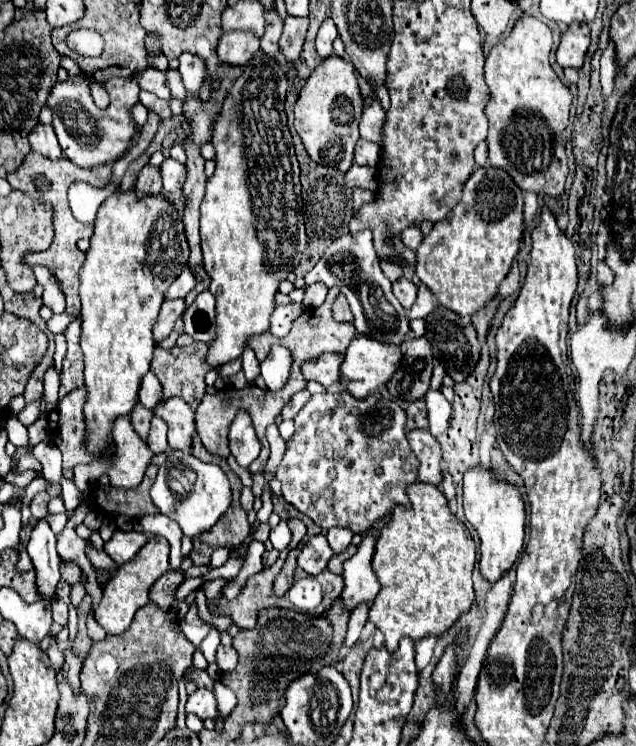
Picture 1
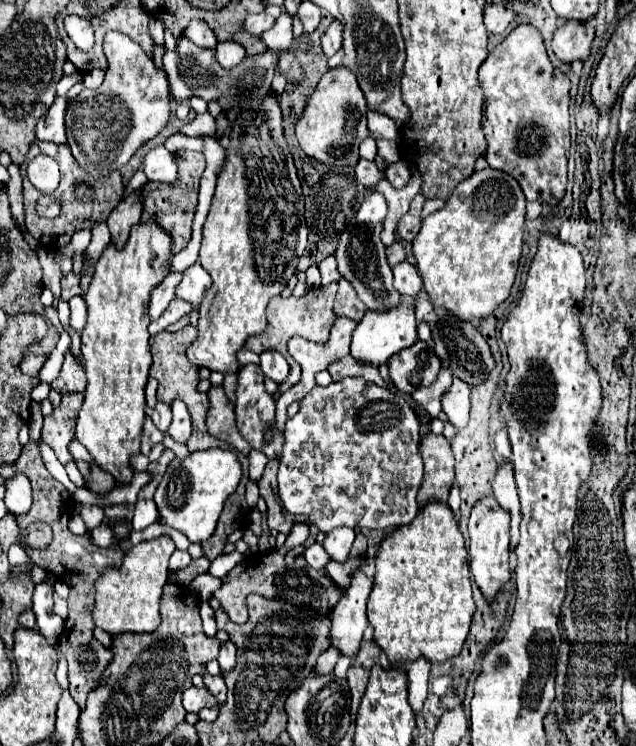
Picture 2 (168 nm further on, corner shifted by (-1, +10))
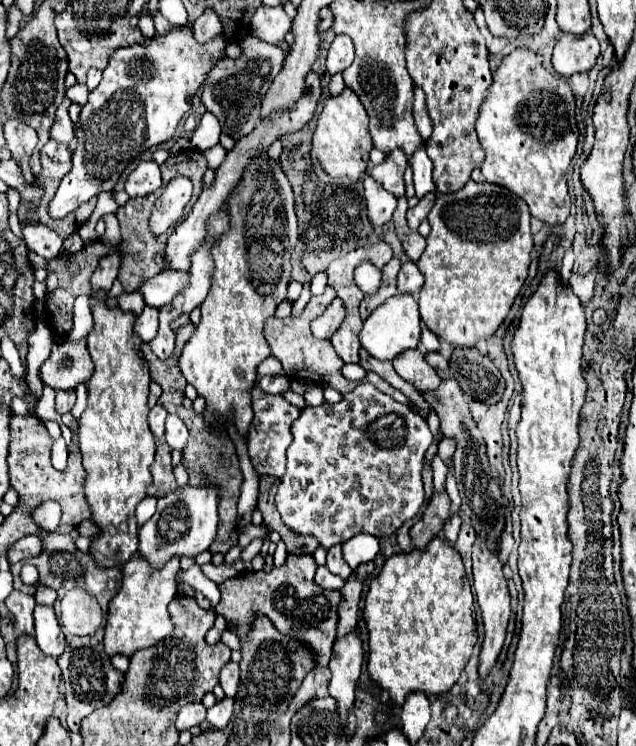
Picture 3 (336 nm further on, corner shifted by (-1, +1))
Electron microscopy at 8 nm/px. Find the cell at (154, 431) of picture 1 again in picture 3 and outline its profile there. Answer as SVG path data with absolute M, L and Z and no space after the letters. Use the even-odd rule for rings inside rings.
M155 405L149 413L149 427L151 427L155 439L163 439L163 435L165 435L165 417L167 417L167 411L161 405Z

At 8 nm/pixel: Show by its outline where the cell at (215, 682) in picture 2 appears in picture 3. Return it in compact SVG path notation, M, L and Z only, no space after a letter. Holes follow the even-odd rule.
M225 697L219 703L215 703L211 709L207 709L207 723L211 723L215 729L221 729L229 723L233 713L233 699Z

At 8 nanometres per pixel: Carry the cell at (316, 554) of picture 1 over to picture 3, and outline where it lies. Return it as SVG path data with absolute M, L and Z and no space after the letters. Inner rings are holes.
M325 565L317 567L315 581L317 581L323 589L341 589L341 587L343 587L343 583L345 583L339 575L333 575Z

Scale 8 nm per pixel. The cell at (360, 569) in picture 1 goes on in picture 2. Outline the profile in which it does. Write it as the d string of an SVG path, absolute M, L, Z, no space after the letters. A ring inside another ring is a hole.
M357 570L351 576L349 590L331 612L331 646L337 648L341 654L349 656L351 660L357 656L363 632L369 626L367 598L371 594L371 586L373 580L367 578L363 570Z

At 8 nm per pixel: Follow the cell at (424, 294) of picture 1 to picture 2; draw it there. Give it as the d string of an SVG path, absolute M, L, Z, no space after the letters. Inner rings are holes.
M417 300L415 302L415 308L417 308L417 322L429 322L429 324L435 324L437 322L437 314L433 310L433 304L429 300Z

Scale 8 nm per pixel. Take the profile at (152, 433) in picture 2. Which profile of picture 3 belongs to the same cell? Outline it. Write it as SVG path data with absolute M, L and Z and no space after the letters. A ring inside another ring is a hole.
M157 441L157 451L155 451L155 461L151 465L151 475L153 475L153 483L159 487L159 497L179 487L173 477L171 453L169 453L169 447L165 441Z

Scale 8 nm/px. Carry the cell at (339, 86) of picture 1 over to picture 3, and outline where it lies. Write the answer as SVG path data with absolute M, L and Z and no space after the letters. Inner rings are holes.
M345 87L339 95L329 97L323 105L321 115L317 117L317 127L313 133L313 145L311 145L311 161L315 175L319 179L327 181L349 181L355 183L363 177L367 163L369 163L369 151L373 147L371 133L369 133L369 117L361 101L357 99L355 91Z

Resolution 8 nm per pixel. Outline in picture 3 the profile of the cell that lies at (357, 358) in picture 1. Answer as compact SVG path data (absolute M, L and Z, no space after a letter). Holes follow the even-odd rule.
M401 293L387 299L381 307L377 307L363 321L363 329L359 333L361 347L367 349L369 355L373 355L379 361L391 361L401 351L415 349L419 345L419 337L421 337L421 315L419 315L417 301L413 295L401 295Z

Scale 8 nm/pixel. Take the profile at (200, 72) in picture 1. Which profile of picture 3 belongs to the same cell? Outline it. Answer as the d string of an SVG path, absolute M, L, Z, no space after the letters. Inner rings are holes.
M207 9L197 21L193 21L191 27L193 27L195 41L201 45L205 45L211 39L215 39L217 35L221 35L221 21L219 21L217 13L211 9Z

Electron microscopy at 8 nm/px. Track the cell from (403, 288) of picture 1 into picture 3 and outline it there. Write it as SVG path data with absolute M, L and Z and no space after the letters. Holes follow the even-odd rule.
M407 261L401 267L399 275L397 275L397 289L399 289L399 293L415 295L421 287L423 287L423 275L421 275L421 271L417 269L417 265L413 261Z

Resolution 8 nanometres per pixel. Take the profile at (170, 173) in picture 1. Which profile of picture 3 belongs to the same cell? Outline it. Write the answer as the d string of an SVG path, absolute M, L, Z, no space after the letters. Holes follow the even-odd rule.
M143 161L137 169L127 177L125 191L129 197L151 195L161 187L161 171L155 161Z

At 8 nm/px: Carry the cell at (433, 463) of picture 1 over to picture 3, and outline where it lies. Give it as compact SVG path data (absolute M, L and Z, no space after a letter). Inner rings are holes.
M433 491L431 499L427 503L427 509L423 513L423 519L419 523L415 523L409 531L413 545L417 549L423 549L429 543L429 539L433 539L435 535L441 533L443 525L449 519L449 507L451 507L449 495L445 491Z

